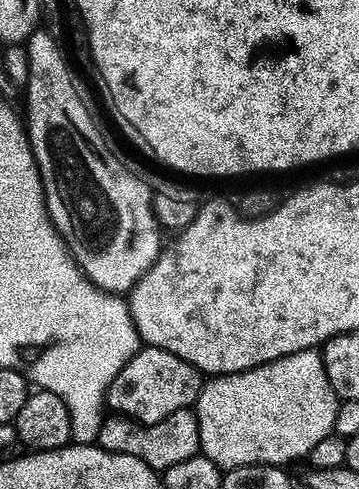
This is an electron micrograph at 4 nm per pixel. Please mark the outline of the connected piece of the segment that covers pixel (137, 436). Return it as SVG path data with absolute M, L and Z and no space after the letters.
M192 409L176 411L166 419L159 420L154 424L142 424L135 418L113 414L105 418L99 429L99 439L96 443L101 449L111 453L134 455L146 462L151 469L162 473L175 463L180 463L183 459L199 454L200 432L196 414Z

